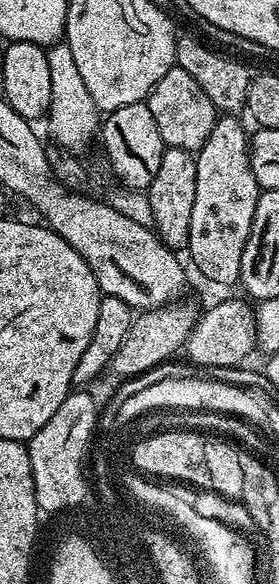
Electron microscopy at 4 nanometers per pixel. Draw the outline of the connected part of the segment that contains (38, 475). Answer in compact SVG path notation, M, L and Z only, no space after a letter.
M74 390L64 398L64 402L60 402L60 410L56 410L56 414L52 414L52 418L48 418L48 422L44 422L44 426L40 426L28 441L34 497L39 509L62 508L62 504L83 500L82 472L78 472L78 465L88 460L99 424L99 405L94 405L86 390Z

